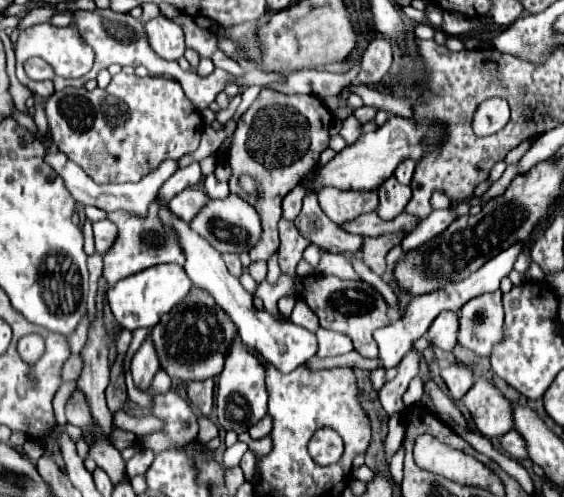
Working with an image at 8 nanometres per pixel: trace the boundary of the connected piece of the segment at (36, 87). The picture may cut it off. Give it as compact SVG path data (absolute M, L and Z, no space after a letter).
M36 24L28 30L24 30L20 36L18 36L18 42L16 42L16 76L18 80L32 88L34 94L42 96L42 98L48 98L52 92L54 92L54 82L52 80L44 80L44 82L34 82L30 80L26 74L24 74L24 68L22 64L32 58L32 56L38 56L42 60L46 60L54 74L56 76L62 76L62 78L80 78L84 76L86 72L90 72L92 68L92 62L94 62L94 52L92 48L88 48L88 44L84 44L84 40L80 40L80 34L76 32L76 28L68 26L68 28L56 28L52 24Z

